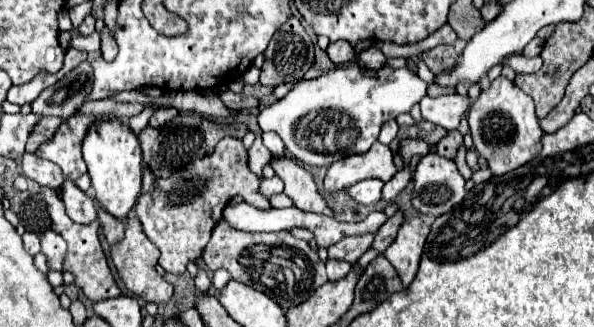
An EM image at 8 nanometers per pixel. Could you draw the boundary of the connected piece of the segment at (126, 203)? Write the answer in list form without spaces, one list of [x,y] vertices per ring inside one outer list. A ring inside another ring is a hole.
[[[118,118],[98,120],[86,132],[82,154],[88,164],[88,174],[100,206],[116,218],[126,218],[128,212],[134,208],[136,196],[140,194],[142,186],[142,150],[138,136]]]

